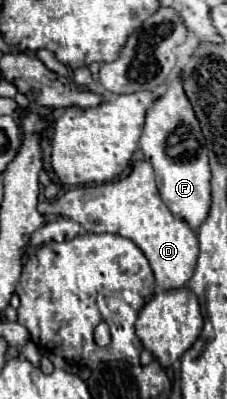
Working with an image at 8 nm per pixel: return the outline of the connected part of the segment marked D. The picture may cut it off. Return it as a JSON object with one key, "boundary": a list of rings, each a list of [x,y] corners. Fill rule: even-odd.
{"boundary":[[[134,161],[132,171],[116,181],[106,181],[96,187],[80,187],[80,189],[70,189],[64,195],[60,195],[56,201],[52,201],[52,211],[58,215],[64,215],[76,223],[80,223],[88,233],[114,233],[132,239],[142,253],[146,255],[148,263],[154,274],[156,285],[160,289],[178,289],[188,283],[194,271],[194,263],[198,259],[198,235],[196,231],[180,217],[176,217],[166,203],[160,199],[160,193],[154,183],[154,171],[148,161]]]}

